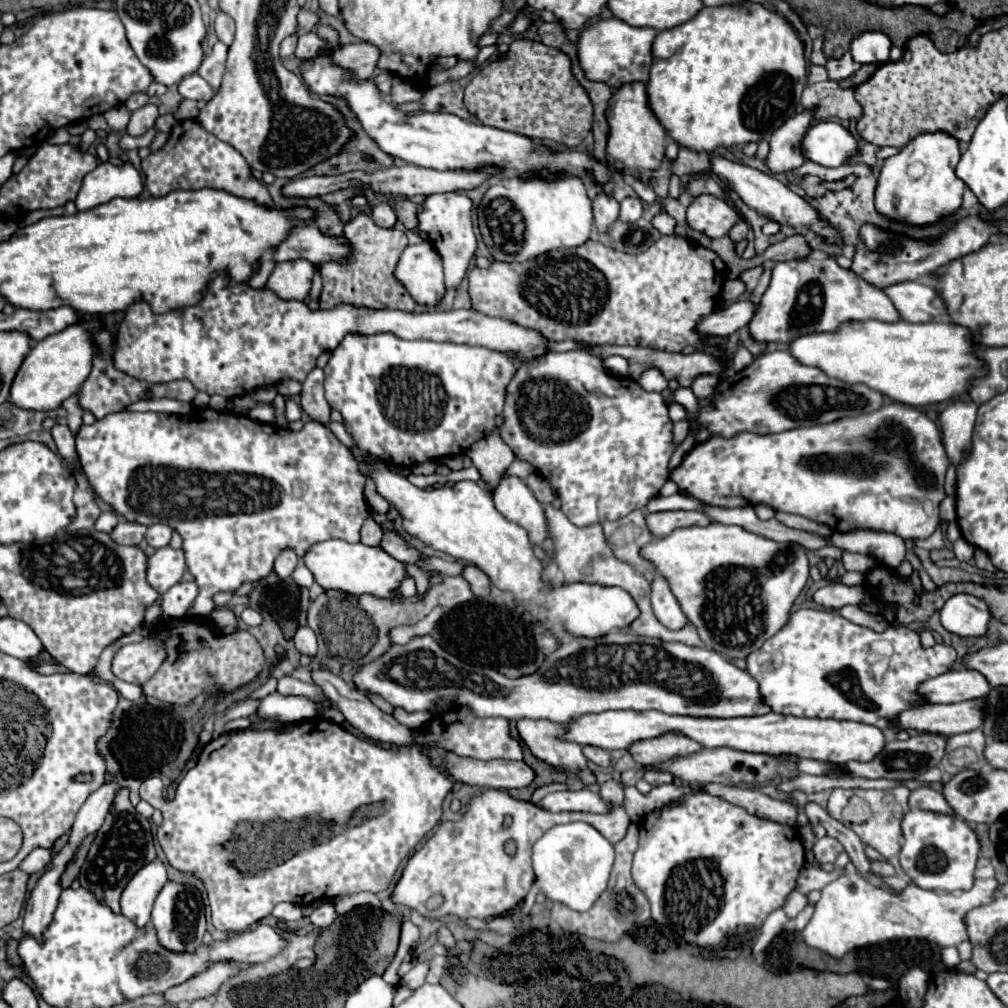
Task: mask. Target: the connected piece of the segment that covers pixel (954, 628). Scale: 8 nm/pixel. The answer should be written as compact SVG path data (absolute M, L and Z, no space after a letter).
M952 595L942 607L942 625L960 637L982 637L990 621L986 603L974 595Z

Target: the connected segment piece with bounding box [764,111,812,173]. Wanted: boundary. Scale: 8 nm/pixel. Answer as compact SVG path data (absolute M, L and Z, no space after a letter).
M802 111L792 119L788 119L784 127L772 133L770 153L764 159L764 163L772 173L788 173L804 163L804 157L800 155L798 147L800 147L800 135L804 135L810 121L812 121L812 111Z

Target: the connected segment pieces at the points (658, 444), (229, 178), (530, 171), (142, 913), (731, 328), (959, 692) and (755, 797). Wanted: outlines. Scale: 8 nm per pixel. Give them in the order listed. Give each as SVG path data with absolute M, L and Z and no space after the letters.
M566 351L566 353L546 353L542 357L524 361L518 365L510 385L506 387L506 403L504 403L504 411L502 411L502 425L498 429L498 435L502 437L502 441L512 449L512 453L522 459L528 461L536 473L540 473L556 491L556 495L562 501L562 511L564 515L568 515L568 519L572 523L576 523L578 527L584 525L592 525L592 523L602 523L602 521L616 521L622 519L624 515L632 513L634 509L644 509L646 503L656 497L662 489L662 485L668 481L670 471L668 471L668 461L674 453L674 443L672 443L672 421L668 417L668 407L662 401L660 393L648 393L644 391L636 381L628 379L628 377L614 377L608 375L604 365L600 363L598 357L588 355L586 351Z
M196 119L178 121L172 127L170 139L166 141L166 145L158 151L152 151L146 159L142 159L142 173L144 173L144 187L154 197L164 197L176 189L212 187L212 189L222 189L226 193L232 193L236 197L252 199L268 209L276 207L264 183L252 177L244 157L232 145L208 133Z
M324 51L312 59L302 61L300 65L302 79L310 93L314 95L332 95L346 101L350 111L360 121L366 135L388 155L398 157L406 163L418 165L418 167L430 167L438 171L448 169L476 169L482 165L496 165L504 173L516 173L516 175L578 175L588 177L592 173L596 181L606 183L610 179L610 173L618 173L612 165L602 165L592 159L592 155L578 153L578 151L562 151L552 153L546 147L534 145L528 137L502 131L488 125L478 125L464 121L450 113L432 113L432 111L400 111L392 103L384 99L384 95L378 91L374 81L370 79L352 79L352 73L348 69L342 69L334 65L332 53Z
M154 859L148 865L140 867L122 891L122 899L120 899L122 913L128 919L132 919L138 927L148 925L154 899L166 881L168 881L166 867L160 859Z
M738 301L722 311L702 317L696 325L696 333L702 337L728 337L750 323L756 313L756 305L750 301Z
M948 671L926 679L916 693L928 703L960 703L988 695L990 683L978 671Z
M708 783L706 793L720 795L722 799L728 799L730 803L736 803L738 807L744 807L748 813L758 815L762 819L770 819L788 827L796 827L798 821L798 807L788 801L772 799L760 791L744 789L744 787L728 787L720 783Z

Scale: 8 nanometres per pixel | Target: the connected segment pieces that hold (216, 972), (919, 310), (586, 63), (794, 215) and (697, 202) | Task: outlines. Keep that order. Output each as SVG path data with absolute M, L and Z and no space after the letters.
M216 963L216 967L210 967L204 971L204 975L196 975L196 979L188 979L188 983L182 983L180 987L172 987L172 991L166 991L164 997L168 1003L180 1003L180 1001L196 1001L210 997L218 991L218 987L228 979L228 975L236 975L236 971L242 971L250 965L244 963Z
M902 281L888 285L884 293L898 309L902 321L928 323L932 315L946 315L946 307L940 295L932 287L918 281Z
M616 17L598 19L578 31L578 59L580 67L590 81L600 81L610 85L614 91L624 83L648 83L648 73L652 65L652 41L656 31L652 27L632 27Z
M714 155L710 157L710 173L714 177L718 177L726 187L730 187L748 207L752 207L754 211L766 215L768 219L774 219L776 223L782 223L782 225L790 225L790 227L804 227L808 225L812 231L816 231L818 235L822 235L826 241L830 243L840 243L840 235L836 235L836 231L832 231L832 227L828 227L828 223L824 223L820 219L820 215L808 207L808 203L798 197L796 193L792 193L786 185L782 185L776 177L768 175L768 173L762 173L758 169L752 169L752 167L746 167L742 163L734 163L730 159L724 159L720 155Z
M698 195L686 211L686 221L692 229L708 237L722 237L728 235L732 223L736 223L736 215L736 209L726 201L714 195Z

